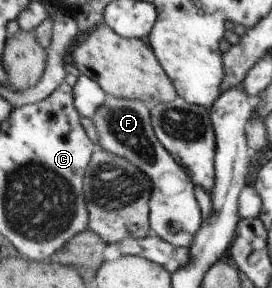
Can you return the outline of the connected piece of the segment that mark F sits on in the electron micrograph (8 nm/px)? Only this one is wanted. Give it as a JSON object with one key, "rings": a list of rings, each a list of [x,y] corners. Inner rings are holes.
{"rings":[[[106,95],[105,102],[93,114],[93,124],[98,136],[98,145],[103,150],[129,160],[151,180],[153,190],[149,194],[150,231],[173,246],[189,249],[195,232],[203,224],[203,217],[194,195],[194,184],[183,167],[175,162],[175,158],[155,136],[150,109],[141,100],[125,100]]]}

